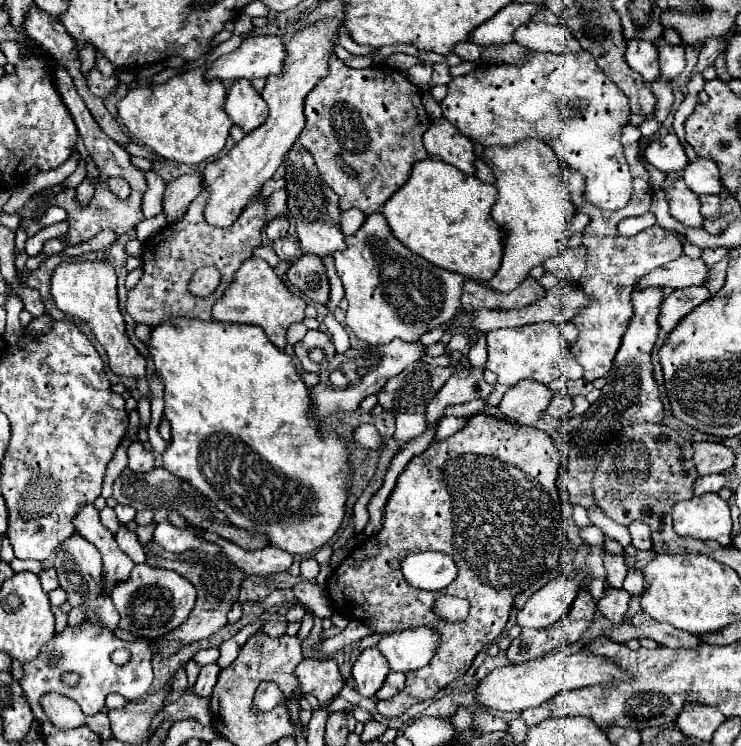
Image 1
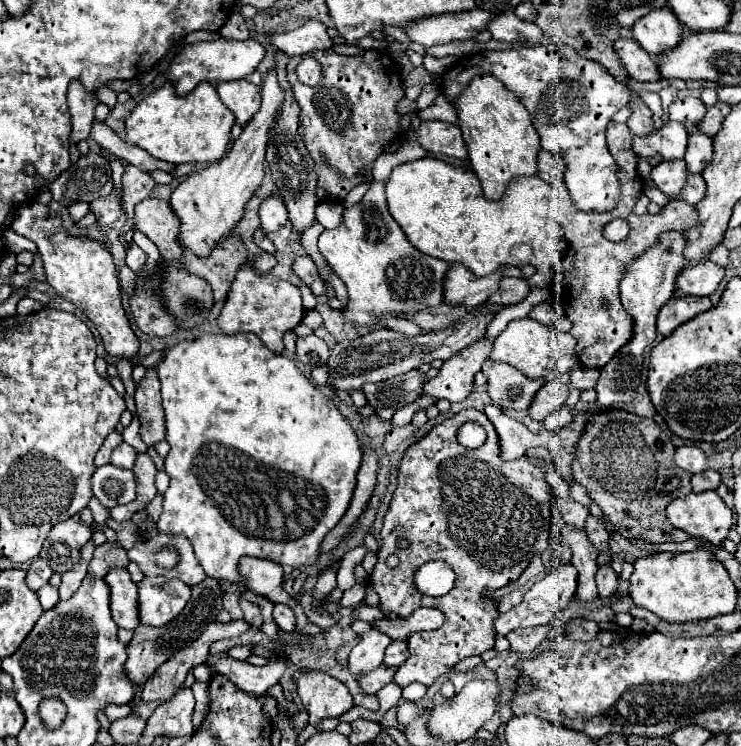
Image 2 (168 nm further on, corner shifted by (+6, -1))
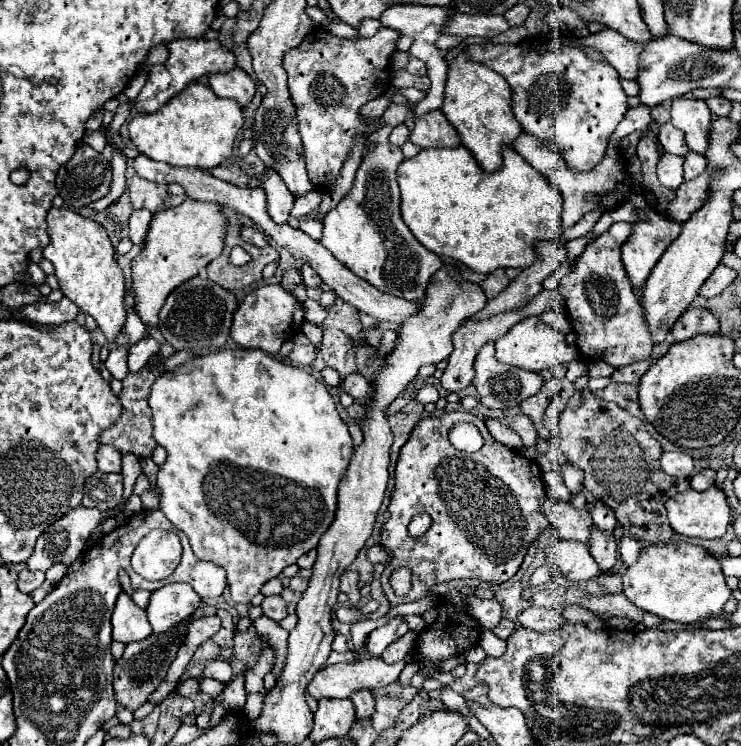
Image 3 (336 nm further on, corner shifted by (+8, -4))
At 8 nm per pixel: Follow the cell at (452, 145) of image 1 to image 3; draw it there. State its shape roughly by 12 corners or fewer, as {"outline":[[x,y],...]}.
{"outline":[[442,110],[414,118],[410,142],[452,148],[460,134]]}

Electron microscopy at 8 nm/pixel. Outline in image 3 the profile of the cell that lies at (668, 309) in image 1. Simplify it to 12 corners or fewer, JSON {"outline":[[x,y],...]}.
{"outline":[[688,308],[672,326],[678,342],[720,334],[706,308]]}

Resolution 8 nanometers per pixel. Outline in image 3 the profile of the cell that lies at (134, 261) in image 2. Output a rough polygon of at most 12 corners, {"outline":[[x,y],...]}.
{"outline":[[134,210],[130,216],[130,240],[142,248],[150,210]]}

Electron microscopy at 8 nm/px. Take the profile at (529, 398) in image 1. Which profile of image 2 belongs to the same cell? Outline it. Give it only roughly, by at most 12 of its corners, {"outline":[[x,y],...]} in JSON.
{"outline":[[484,363],[488,395],[502,409],[528,409],[544,379]]}

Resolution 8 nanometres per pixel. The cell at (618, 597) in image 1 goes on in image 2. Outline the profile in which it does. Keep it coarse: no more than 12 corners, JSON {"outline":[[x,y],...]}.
{"outline":[[610,565],[596,571],[598,595],[608,599],[618,591],[618,575]]}

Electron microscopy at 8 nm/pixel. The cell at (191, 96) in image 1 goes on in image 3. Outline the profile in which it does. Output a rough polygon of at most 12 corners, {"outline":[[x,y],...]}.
{"outline":[[206,82],[128,126],[172,166],[216,168],[244,116]]}

